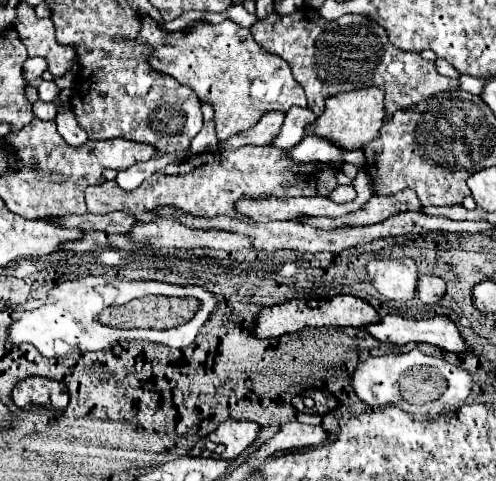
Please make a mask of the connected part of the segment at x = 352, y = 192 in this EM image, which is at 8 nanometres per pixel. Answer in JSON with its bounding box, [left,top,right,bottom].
[330,184,356,204]

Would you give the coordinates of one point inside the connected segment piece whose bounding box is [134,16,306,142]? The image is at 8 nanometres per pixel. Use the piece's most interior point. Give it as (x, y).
(221, 62)

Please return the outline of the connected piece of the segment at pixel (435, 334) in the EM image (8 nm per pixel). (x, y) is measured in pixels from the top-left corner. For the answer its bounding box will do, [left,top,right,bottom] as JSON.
[366,316,468,352]

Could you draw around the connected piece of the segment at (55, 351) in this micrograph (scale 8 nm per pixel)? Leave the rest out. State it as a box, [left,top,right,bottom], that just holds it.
[8,276,220,358]

